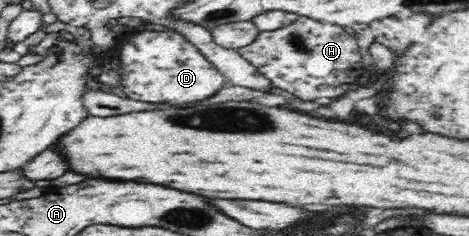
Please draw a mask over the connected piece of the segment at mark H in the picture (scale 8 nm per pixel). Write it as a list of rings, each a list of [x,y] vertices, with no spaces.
[[[305,16],[279,29],[262,31],[256,40],[238,49],[251,65],[255,66],[273,87],[284,89],[299,99],[311,103],[331,101],[347,91],[359,87],[359,78],[365,72],[357,39],[344,27]]]

